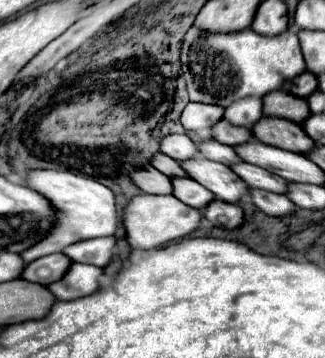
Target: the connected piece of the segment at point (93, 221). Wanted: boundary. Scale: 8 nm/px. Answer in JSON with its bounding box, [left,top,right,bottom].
[20,170,118,262]

